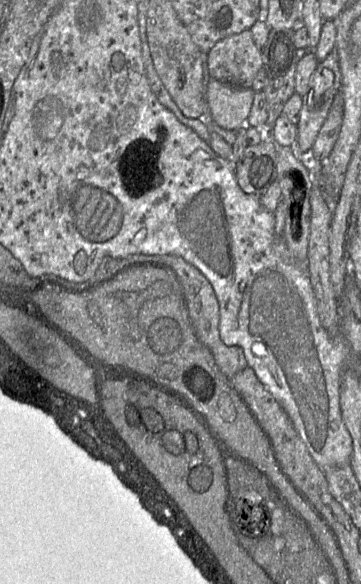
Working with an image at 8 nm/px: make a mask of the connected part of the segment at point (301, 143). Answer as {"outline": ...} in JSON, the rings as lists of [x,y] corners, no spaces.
{"outline":[[[337,50],[319,62],[302,95],[302,108],[297,123],[296,144],[302,153],[309,153],[325,122],[335,96],[341,89],[341,71]]]}

